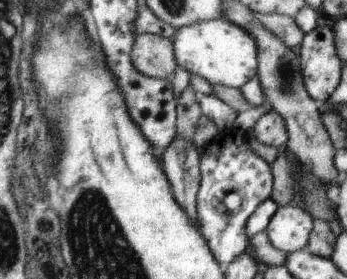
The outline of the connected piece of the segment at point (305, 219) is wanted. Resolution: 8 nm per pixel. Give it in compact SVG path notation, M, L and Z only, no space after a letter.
M300 204L277 207L264 229L269 244L286 254L304 249L311 236L312 219Z

